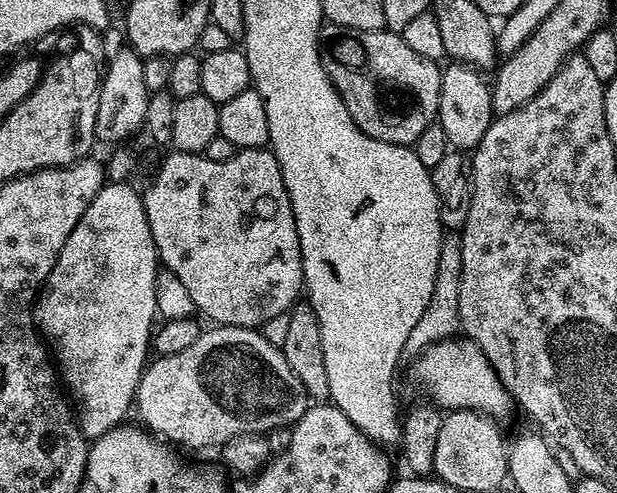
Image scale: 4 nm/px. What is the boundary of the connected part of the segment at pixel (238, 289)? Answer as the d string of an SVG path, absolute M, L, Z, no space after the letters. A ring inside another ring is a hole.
M255 148L250 152L239 152L226 160L210 161L198 154L184 154L171 152L171 155L159 166L155 179L151 182L147 194L142 195L143 211L147 213L149 228L153 236L155 252L160 263L168 266L170 277L181 280L185 284L185 292L193 300L196 311L207 318L212 318L212 323L224 326L245 326L248 328L262 327L264 322L273 320L273 316L288 313L296 305L301 291L304 289L303 258L299 255L299 237L295 231L295 217L291 211L291 201L283 183L283 173L279 170L279 161L267 148Z

